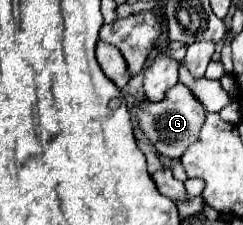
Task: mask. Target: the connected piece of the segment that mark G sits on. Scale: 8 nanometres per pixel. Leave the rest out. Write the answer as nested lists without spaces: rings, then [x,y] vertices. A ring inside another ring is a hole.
[[[175,84],[167,90],[165,98],[161,102],[149,102],[143,100],[137,110],[137,122],[143,134],[151,140],[151,144],[157,148],[157,152],[165,158],[177,160],[183,156],[187,146],[199,138],[199,128],[203,126],[207,112],[201,106],[201,102],[191,94],[191,90],[183,84]]]

